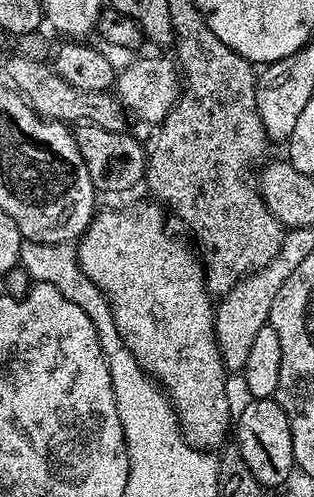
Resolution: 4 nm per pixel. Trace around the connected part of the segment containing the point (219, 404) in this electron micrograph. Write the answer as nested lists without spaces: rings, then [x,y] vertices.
[[[108,209],[105,213],[103,211],[97,212],[92,221],[89,222],[88,229],[78,238],[78,244],[75,246],[76,258],[81,271],[86,275],[86,279],[90,279],[90,283],[94,283],[94,287],[98,287],[98,291],[108,300],[108,306],[114,315],[114,327],[118,327],[118,335],[122,335],[122,343],[126,343],[130,355],[134,355],[136,362],[164,390],[168,400],[172,402],[172,407],[176,410],[176,419],[180,423],[180,430],[186,439],[186,443],[190,443],[194,449],[216,451],[225,444],[224,436],[227,433],[229,436],[230,417],[228,421],[228,393],[224,390],[226,370],[224,360],[220,358],[220,349],[216,345],[214,301],[208,292],[208,286],[204,283],[204,267],[198,260],[197,254],[191,248],[188,250],[182,242],[175,241],[164,230],[164,217],[159,213],[161,210],[156,209],[140,209],[137,213],[119,213],[116,209]]]

